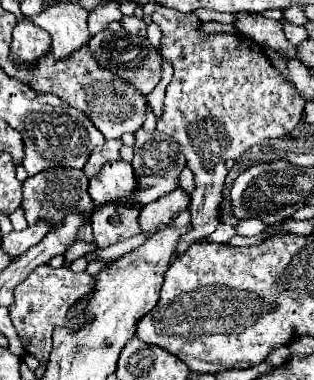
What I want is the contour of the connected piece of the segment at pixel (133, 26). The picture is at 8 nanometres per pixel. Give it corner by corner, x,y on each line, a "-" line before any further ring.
121,17
121,27
127,31
127,33
139,33
139,35
145,35
145,29
147,29
147,23
139,17

